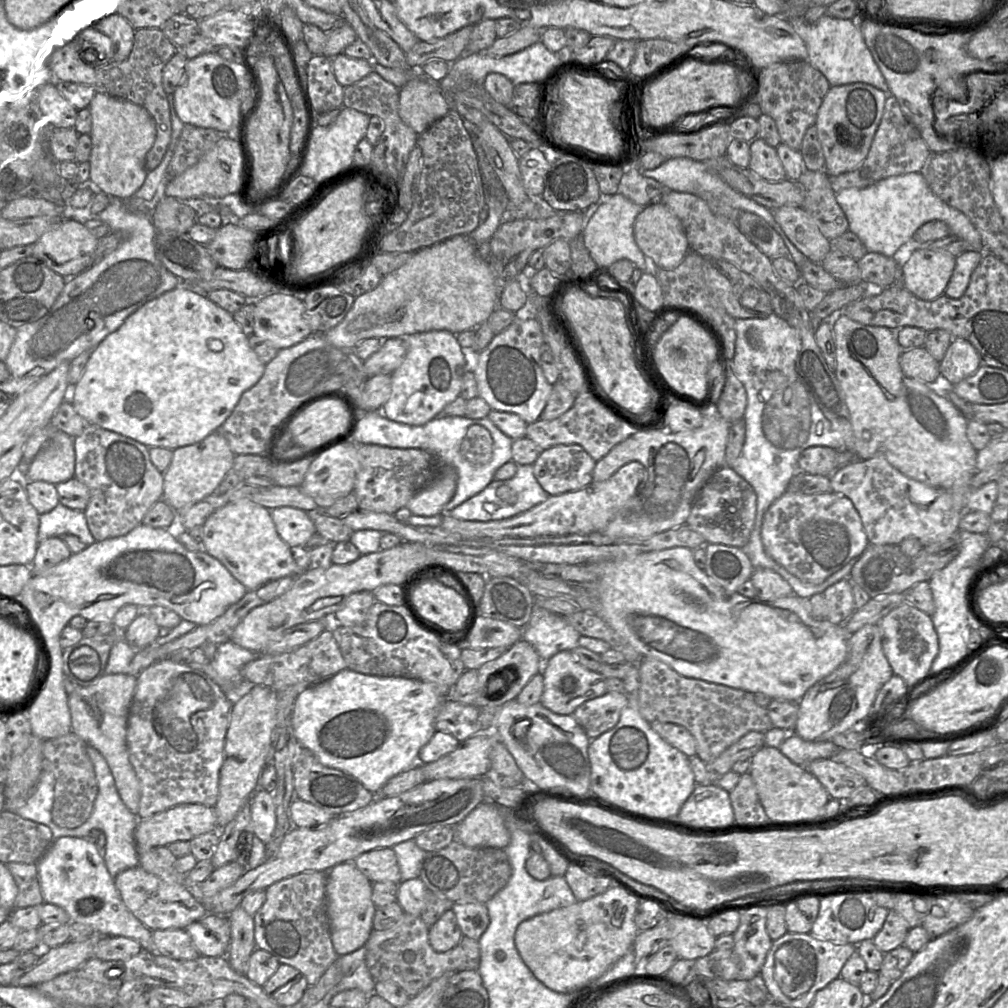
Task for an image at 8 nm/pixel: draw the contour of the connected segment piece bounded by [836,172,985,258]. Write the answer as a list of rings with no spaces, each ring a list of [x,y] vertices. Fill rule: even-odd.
[[[920,172],[892,176],[864,189],[844,189],[836,193],[836,200],[848,220],[849,231],[858,236],[868,253],[879,253],[894,258],[904,244],[911,245],[915,232],[921,226],[933,220],[943,221],[949,227],[950,235],[956,236],[966,243],[967,251],[985,252],[981,236],[971,220],[935,195]]]

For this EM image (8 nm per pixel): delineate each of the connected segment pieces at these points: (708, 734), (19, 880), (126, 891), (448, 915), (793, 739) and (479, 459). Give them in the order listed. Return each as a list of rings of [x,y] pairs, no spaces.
[[[641,657],[638,668],[641,716],[648,723],[674,723],[685,727],[695,739],[696,755],[705,763],[715,760],[748,732],[766,732],[774,727],[767,709],[755,703],[754,693],[681,676],[652,657]]]
[[[11,862],[6,866],[18,887],[18,894],[14,902],[16,909],[40,906],[44,903],[37,873],[37,864]]]
[[[140,866],[124,870],[115,877],[115,886],[126,907],[151,931],[185,929],[208,914],[187,885],[170,884]]]
[[[448,909],[429,928],[428,938],[437,952],[446,952],[459,944],[463,937],[455,913]]]
[[[788,732],[779,750],[793,763],[807,765],[819,758],[832,758],[839,747],[832,741],[807,741],[794,732]]]
[[[472,425],[462,439],[460,452],[469,463],[483,465],[491,459],[492,448],[489,431],[480,425]]]

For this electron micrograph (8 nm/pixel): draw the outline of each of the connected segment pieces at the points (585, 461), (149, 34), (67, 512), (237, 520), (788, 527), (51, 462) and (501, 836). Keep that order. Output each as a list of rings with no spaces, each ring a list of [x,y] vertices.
[[[562,444],[542,450],[533,473],[550,495],[576,491],[590,485],[596,461],[578,444]]]
[[[134,27],[133,44],[129,55],[124,60],[109,58],[94,65],[96,92],[104,92],[111,96],[128,100],[145,108],[155,121],[156,135],[151,148],[145,157],[145,168],[155,169],[161,162],[171,138],[171,117],[162,83],[162,70],[170,58],[176,53],[176,47],[166,38],[161,29]]]
[[[58,503],[53,510],[40,515],[39,542],[68,534],[79,537],[86,546],[96,542],[89,530],[84,511],[70,509]]]
[[[237,500],[214,511],[203,524],[203,550],[217,559],[248,591],[300,571],[291,547],[276,531],[271,511],[249,500]]]
[[[786,491],[766,511],[761,538],[773,560],[811,584],[822,583],[853,558],[859,558],[868,547],[862,520],[853,502],[833,492],[804,495]]]
[[[55,430],[31,460],[27,477],[52,484],[65,482],[75,477],[74,438],[61,430]]]
[[[483,801],[458,823],[455,838],[471,848],[504,849],[510,843],[502,809],[492,801]]]

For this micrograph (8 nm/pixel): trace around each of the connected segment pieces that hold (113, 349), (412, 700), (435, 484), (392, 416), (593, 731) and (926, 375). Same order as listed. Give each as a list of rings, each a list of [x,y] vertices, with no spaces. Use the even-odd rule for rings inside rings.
[[[181,283],[175,289],[163,293],[130,314],[117,330],[107,335],[90,353],[83,375],[75,385],[72,405],[88,424],[130,437],[149,448],[163,447],[174,450],[198,443],[211,433],[219,431],[222,424],[231,415],[242,394],[261,379],[265,365],[249,346],[248,337],[236,323],[232,314],[211,302],[205,293],[198,292]]]
[[[347,668],[297,696],[291,726],[299,743],[312,751],[321,764],[354,776],[377,797],[390,778],[418,763],[419,751],[436,732],[435,718],[448,691],[430,682],[366,675]]]
[[[440,467],[440,472],[423,490],[414,495],[405,507],[413,515],[441,515],[443,507],[452,499],[457,483],[457,473],[452,467]]]
[[[433,330],[397,337],[406,338],[407,352],[402,363],[390,374],[391,391],[381,408],[387,419],[413,426],[423,425],[442,414],[444,407],[459,396],[462,375],[467,369],[456,335],[446,330]]]
[[[607,692],[583,703],[572,715],[592,740],[618,723],[626,705],[625,693]]]
[[[923,346],[904,350],[900,366],[905,376],[925,384],[936,382],[940,374],[939,362]]]

